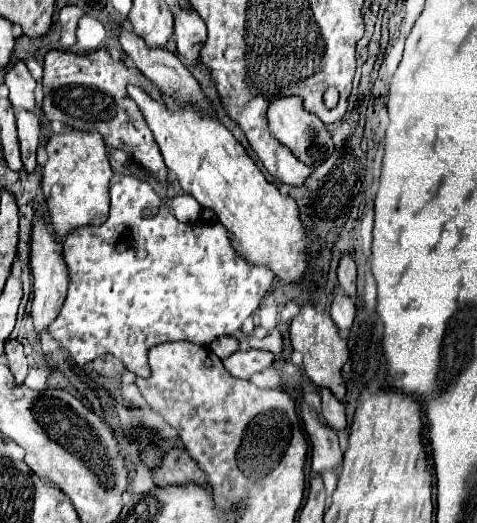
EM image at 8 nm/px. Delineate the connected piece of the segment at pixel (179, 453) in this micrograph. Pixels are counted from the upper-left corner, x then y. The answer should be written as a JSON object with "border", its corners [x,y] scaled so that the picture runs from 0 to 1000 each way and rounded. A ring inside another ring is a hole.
{"border":[[[363,855],[342,870],[338,889],[321,897],[321,920],[329,927],[384,927],[392,920],[430,927],[434,912],[413,893],[413,885],[400,878],[392,859]]]}

